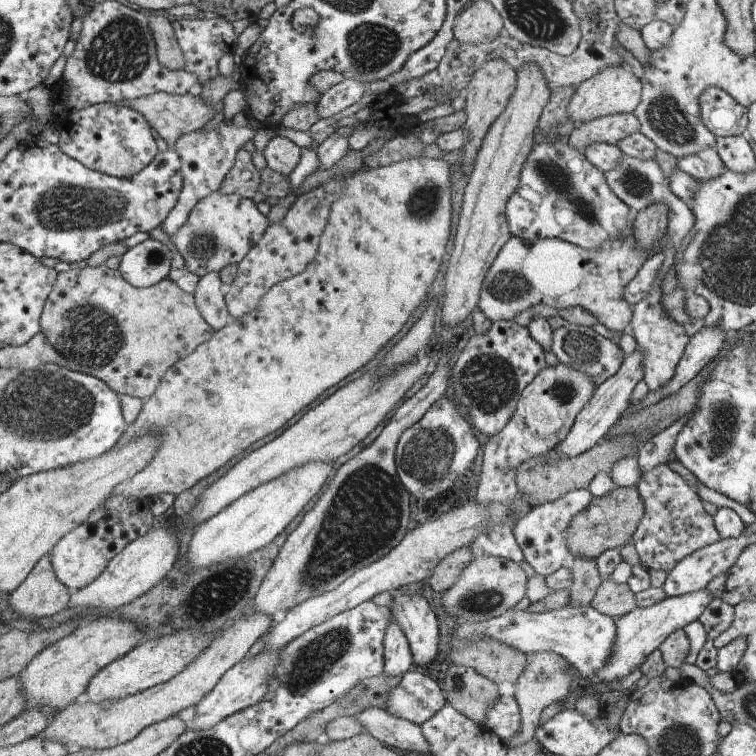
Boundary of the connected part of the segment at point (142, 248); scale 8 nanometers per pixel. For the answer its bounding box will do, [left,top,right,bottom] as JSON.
[119,240,174,288]

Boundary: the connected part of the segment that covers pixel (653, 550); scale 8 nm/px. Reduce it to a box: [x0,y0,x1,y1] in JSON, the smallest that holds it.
[632,465,721,573]

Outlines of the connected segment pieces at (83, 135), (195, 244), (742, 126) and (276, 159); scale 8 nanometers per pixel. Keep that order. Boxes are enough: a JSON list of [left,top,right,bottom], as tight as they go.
[[57,103,159,179],[172,191,268,277],[699,88,748,137],[263,135,301,176]]

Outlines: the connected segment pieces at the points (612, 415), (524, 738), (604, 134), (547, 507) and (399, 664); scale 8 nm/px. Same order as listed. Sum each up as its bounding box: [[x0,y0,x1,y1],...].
[[552,350,644,458],[505,651,580,748],[567,113,641,152],[514,489,594,577],[384,618,414,680]]

